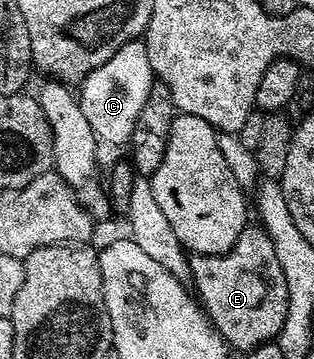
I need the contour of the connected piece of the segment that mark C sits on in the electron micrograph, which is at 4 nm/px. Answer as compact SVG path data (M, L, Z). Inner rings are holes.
M142 39L121 46L121 50L117 50L109 62L101 62L97 70L82 80L77 88L78 102L96 141L130 145L133 126L137 126L137 114L141 114L141 109L145 107L145 98L149 98L149 90L156 80L149 66L147 45Z

